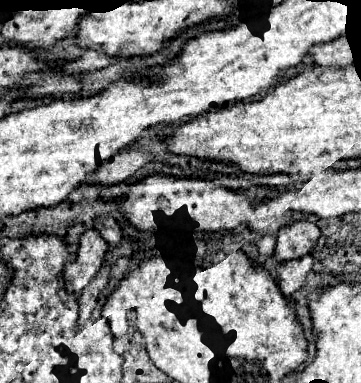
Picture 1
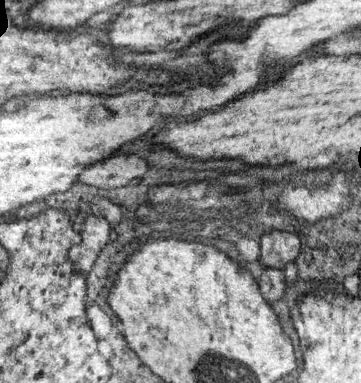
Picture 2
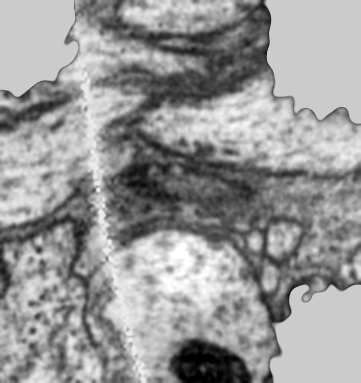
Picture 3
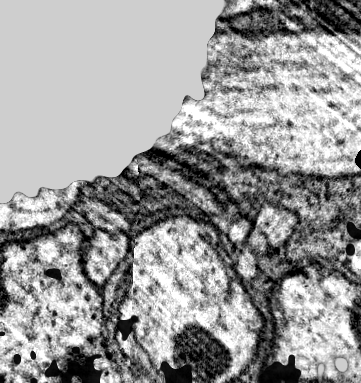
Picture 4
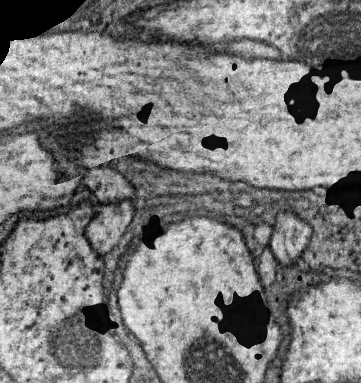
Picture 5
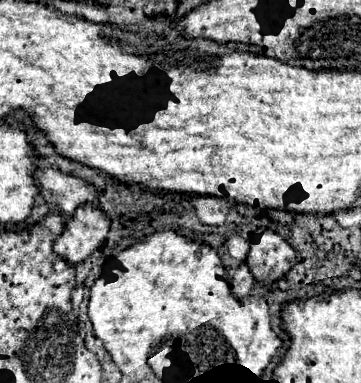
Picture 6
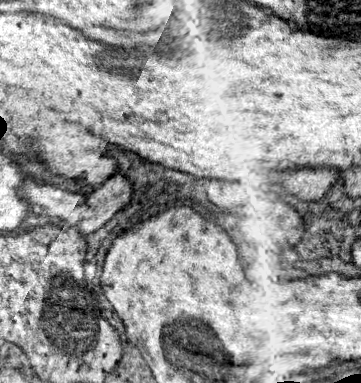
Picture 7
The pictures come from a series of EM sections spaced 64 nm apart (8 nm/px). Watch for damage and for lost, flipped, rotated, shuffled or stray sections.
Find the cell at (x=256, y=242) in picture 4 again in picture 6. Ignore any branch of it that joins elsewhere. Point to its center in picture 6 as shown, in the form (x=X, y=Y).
(x=271, y=256)

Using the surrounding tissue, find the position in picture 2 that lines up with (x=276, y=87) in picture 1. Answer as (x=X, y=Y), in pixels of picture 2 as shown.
(x=293, y=75)

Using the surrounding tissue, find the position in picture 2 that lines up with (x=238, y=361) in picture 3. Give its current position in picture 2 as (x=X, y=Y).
(x=243, y=364)

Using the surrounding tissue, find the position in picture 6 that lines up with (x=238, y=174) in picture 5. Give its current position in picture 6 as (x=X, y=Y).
(x=208, y=183)

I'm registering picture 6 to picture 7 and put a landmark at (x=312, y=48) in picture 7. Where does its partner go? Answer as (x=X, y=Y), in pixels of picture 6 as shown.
(x=301, y=83)

